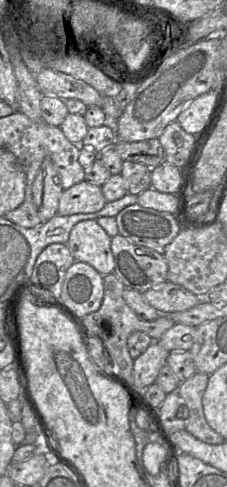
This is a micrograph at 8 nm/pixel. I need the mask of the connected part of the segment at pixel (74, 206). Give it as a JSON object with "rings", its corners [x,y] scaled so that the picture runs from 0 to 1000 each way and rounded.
{"rings":[[[361,372],[304,388],[278,390],[256,423],[256,439],[396,439],[454,429],[471,413],[441,382]]]}

